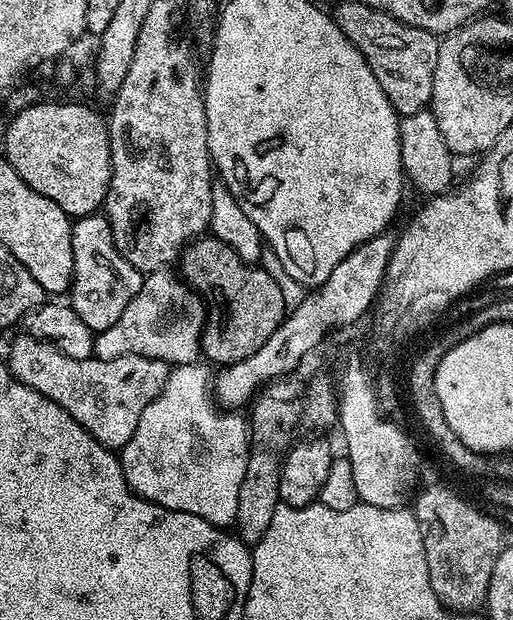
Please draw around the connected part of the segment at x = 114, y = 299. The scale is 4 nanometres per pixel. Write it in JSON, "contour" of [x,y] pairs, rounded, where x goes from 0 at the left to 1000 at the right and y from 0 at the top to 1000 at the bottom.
{"contour":[[[209,347],[158,348],[142,360],[140,415],[140,463],[129,473],[131,489],[183,539],[212,532],[230,519],[261,474],[269,474],[265,445],[273,437],[238,416]]]}

